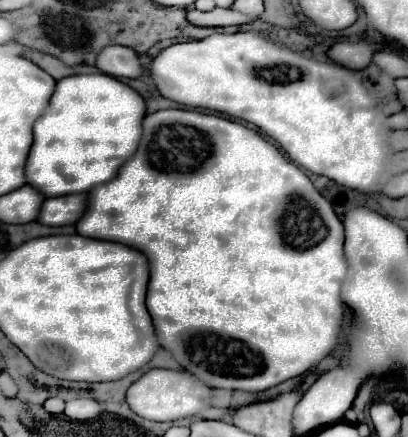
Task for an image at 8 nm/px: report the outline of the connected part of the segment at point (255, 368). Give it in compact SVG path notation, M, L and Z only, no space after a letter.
M158 110L154 114L146 114L142 120L142 138L138 142L138 150L126 160L126 164L122 164L122 170L118 170L110 182L94 186L94 190L88 192L86 214L76 222L76 232L80 236L98 240L122 242L124 246L136 248L148 258L150 280L146 290L146 308L154 320L158 344L160 348L168 350L184 370L192 372L212 388L246 392L268 390L288 378L308 372L336 346L342 322L340 280L346 278L346 260L338 234L338 216L334 214L330 202L314 190L312 182L296 164L288 162L274 144L244 124L214 114L200 114L196 110Z

